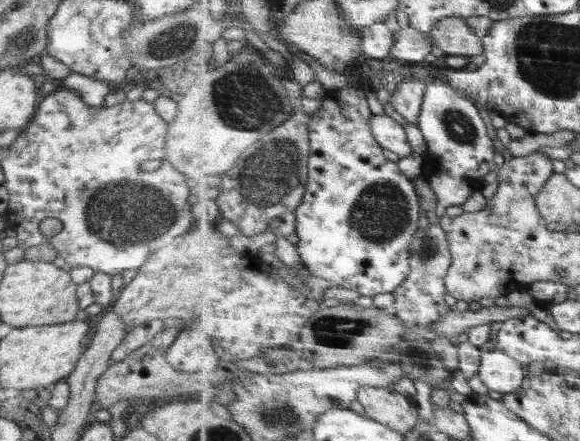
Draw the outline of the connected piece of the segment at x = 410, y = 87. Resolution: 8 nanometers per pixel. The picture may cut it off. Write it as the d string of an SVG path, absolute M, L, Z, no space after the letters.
M414 78L410 82L404 82L392 95L392 104L408 122L420 123L420 114L429 83L422 78Z

